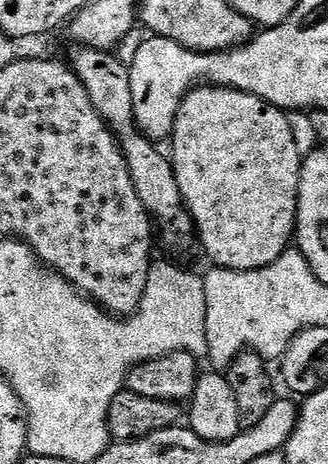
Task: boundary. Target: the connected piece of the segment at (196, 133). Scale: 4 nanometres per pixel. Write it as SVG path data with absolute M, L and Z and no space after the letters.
M199 86L193 88L182 100L180 110L174 119L174 135L172 145L172 163L174 165L174 177L180 186L182 200L186 203L186 209L190 211L190 216L194 220L197 239L200 241L200 248L206 251L206 256L211 261L211 265L236 270L237 272L247 272L268 266L276 262L291 247L296 236L296 225L298 222L298 187L302 177L301 154L296 152L293 142L292 130L288 126L287 113L267 100L256 98L247 92L241 92L235 88L216 88L213 86Z

